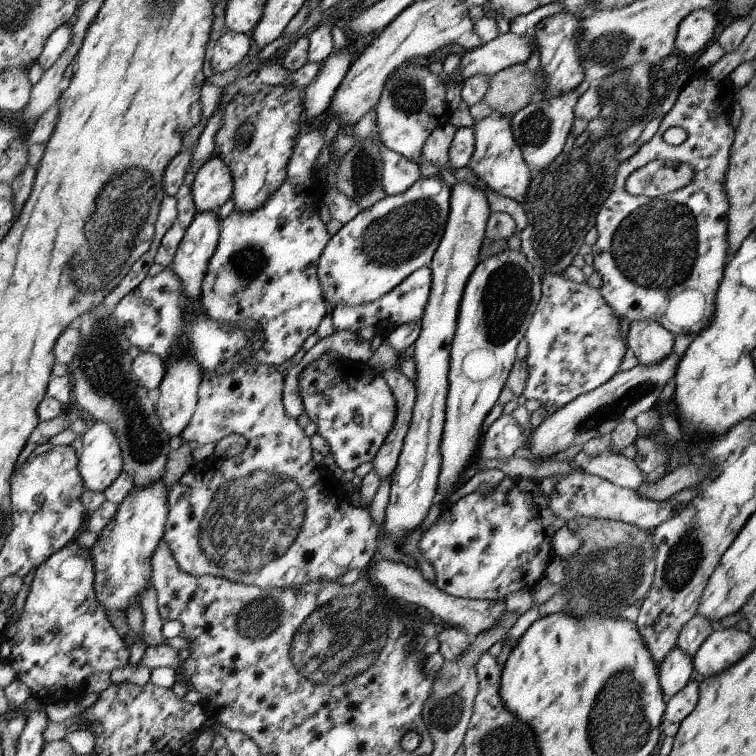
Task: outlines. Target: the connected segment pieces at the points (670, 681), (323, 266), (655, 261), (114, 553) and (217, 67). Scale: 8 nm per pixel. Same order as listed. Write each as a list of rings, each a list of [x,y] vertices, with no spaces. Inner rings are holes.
[[[674,646],[672,651],[668,652],[657,670],[664,702],[668,702],[668,698],[672,698],[688,684],[694,672],[693,662],[694,660],[678,646]]]
[[[440,175],[421,176],[406,192],[386,195],[340,228],[318,260],[320,287],[328,308],[374,302],[418,268],[430,267],[444,235],[450,200],[451,188]]]
[[[696,69],[686,80],[681,79],[673,90],[675,104],[664,116],[660,129],[634,156],[620,163],[612,192],[597,215],[595,228],[598,240],[592,246],[594,271],[602,276],[600,294],[612,306],[619,320],[656,320],[673,334],[693,334],[708,328],[714,316],[714,302],[728,262],[728,212],[730,204],[724,189],[724,176],[730,166],[735,128],[730,125],[730,114],[735,104],[735,89],[729,82],[712,80],[702,69]],[[672,127],[682,128],[687,134],[680,146],[664,141],[663,134]],[[651,161],[676,161],[694,170],[692,182],[667,196],[648,198],[633,196],[625,190],[625,181],[632,172]]]
[[[162,479],[146,488],[134,487],[132,492],[117,506],[116,516],[112,522],[99,533],[98,540],[90,549],[95,562],[95,597],[104,610],[117,610],[126,614],[130,605],[137,601],[140,604],[141,593],[150,587],[152,578],[152,559],[159,548],[162,534],[166,534],[167,516],[170,506],[167,504],[166,486]]]
[[[228,31],[220,36],[213,44],[210,50],[212,58],[212,72],[222,73],[224,71],[236,68],[236,65],[243,63],[244,58],[250,51],[250,40],[247,34]]]

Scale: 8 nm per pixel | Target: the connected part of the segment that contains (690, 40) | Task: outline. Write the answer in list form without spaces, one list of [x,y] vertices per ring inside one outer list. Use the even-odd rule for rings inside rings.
[[[700,9],[690,12],[680,22],[676,38],[676,49],[683,58],[692,58],[693,54],[704,52],[708,42],[714,38],[714,30],[718,24],[716,12],[713,9]]]

